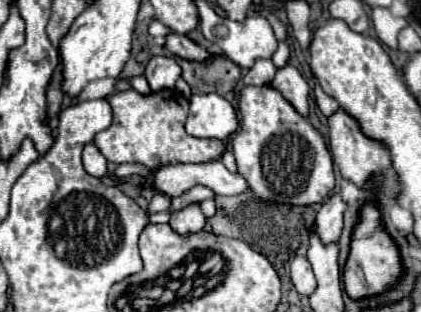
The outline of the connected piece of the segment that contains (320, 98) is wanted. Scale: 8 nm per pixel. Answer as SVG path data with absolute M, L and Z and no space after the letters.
M318 85L314 87L314 95L316 95L316 103L318 103L318 107L320 107L320 111L326 115L326 117L330 117L334 111L338 111L338 101L334 99L334 97L330 97L330 95L326 95Z

